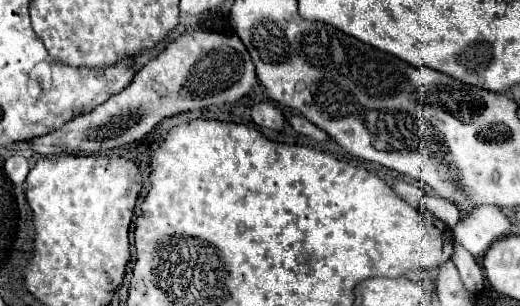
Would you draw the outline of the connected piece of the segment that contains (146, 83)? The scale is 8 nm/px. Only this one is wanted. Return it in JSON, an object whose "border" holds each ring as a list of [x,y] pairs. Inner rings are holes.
{"border":[[[203,30],[181,34],[177,40],[169,42],[157,58],[137,72],[129,88],[111,96],[95,110],[69,120],[59,130],[33,140],[31,146],[43,156],[75,152],[107,154],[125,144],[143,140],[165,118],[189,110],[233,104],[241,96],[249,94],[249,88],[255,84],[257,76],[253,72],[253,62],[249,60],[247,48],[241,46],[241,40],[235,34],[225,36]]]}

